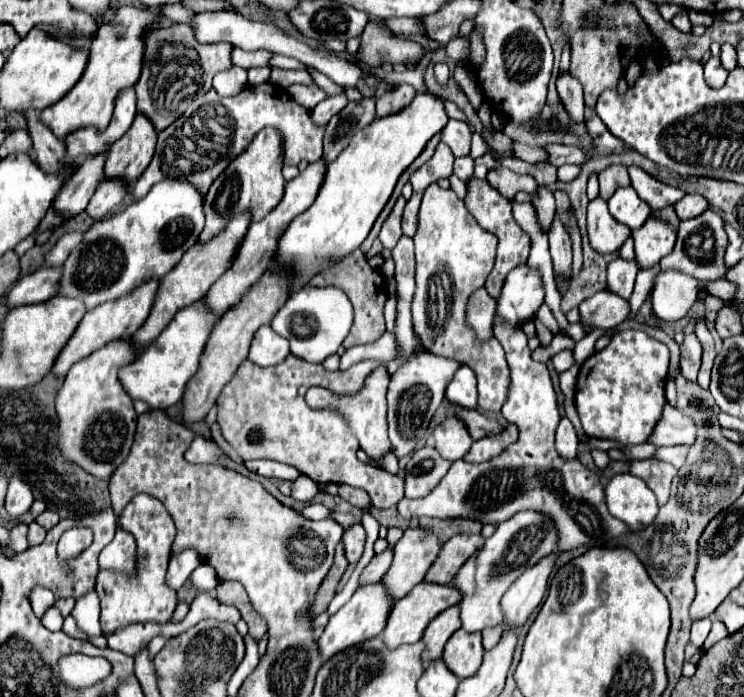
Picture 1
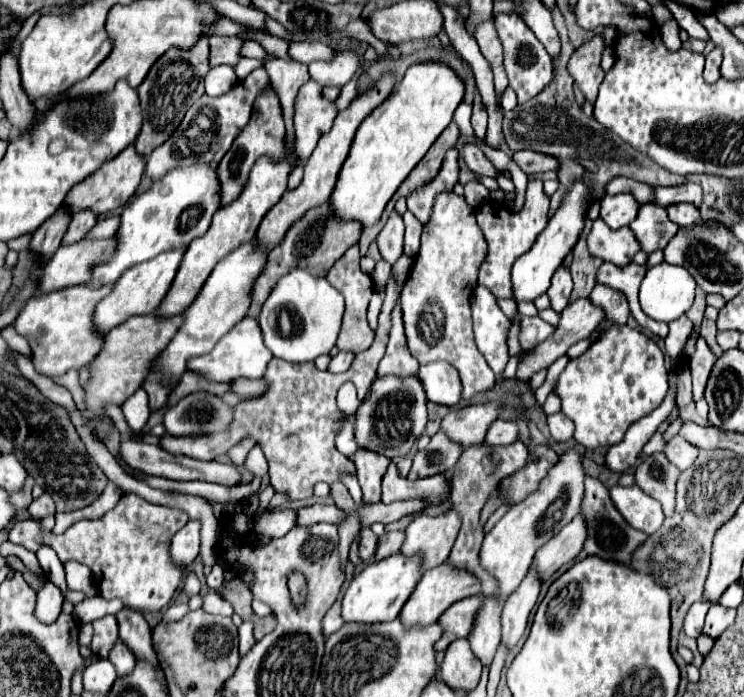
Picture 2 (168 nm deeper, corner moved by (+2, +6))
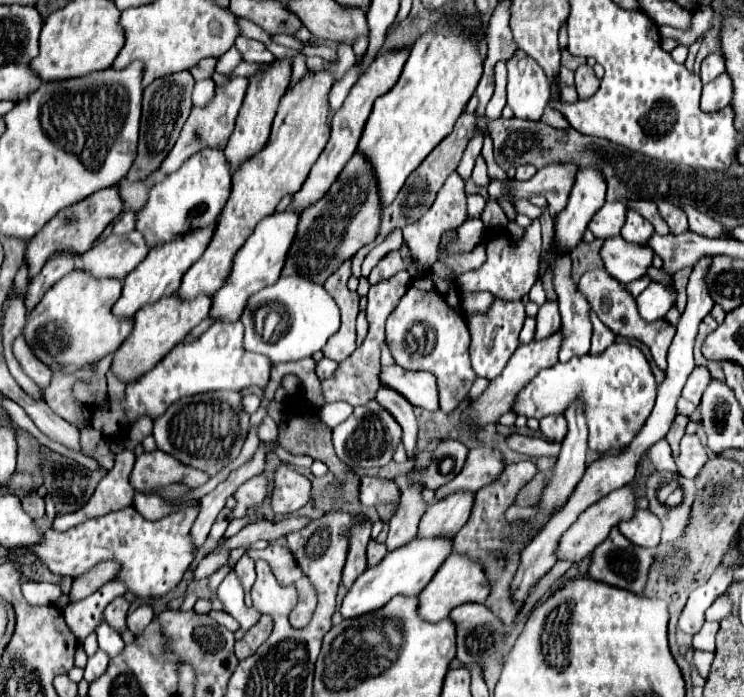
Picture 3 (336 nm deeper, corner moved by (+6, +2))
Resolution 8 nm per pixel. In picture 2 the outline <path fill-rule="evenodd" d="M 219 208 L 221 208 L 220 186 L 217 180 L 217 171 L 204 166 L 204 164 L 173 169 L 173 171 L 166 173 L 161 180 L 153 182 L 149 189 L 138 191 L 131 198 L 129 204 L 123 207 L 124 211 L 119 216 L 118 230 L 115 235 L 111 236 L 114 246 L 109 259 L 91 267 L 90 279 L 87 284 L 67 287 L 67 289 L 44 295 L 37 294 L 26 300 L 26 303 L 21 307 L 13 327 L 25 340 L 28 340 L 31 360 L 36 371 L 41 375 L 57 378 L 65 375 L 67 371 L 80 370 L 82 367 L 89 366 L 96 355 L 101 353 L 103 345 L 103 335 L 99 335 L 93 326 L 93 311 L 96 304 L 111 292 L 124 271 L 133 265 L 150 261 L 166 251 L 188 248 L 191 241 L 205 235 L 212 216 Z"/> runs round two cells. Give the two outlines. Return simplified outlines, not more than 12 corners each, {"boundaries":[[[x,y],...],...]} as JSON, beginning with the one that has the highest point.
{"boundaries":[[[173,169],[131,198],[89,286],[208,231],[217,171]],[[112,285],[26,300],[13,327],[38,373],[101,353],[93,311]]]}

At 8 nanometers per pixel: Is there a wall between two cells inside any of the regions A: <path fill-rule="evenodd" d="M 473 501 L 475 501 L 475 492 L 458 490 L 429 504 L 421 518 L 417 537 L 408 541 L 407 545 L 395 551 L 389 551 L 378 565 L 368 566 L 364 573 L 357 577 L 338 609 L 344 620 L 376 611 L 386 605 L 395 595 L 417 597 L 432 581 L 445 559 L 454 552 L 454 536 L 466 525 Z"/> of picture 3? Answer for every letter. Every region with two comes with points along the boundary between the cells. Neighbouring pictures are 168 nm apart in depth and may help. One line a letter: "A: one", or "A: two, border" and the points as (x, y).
A: two, border (417, 537), (437, 535), (453, 537)

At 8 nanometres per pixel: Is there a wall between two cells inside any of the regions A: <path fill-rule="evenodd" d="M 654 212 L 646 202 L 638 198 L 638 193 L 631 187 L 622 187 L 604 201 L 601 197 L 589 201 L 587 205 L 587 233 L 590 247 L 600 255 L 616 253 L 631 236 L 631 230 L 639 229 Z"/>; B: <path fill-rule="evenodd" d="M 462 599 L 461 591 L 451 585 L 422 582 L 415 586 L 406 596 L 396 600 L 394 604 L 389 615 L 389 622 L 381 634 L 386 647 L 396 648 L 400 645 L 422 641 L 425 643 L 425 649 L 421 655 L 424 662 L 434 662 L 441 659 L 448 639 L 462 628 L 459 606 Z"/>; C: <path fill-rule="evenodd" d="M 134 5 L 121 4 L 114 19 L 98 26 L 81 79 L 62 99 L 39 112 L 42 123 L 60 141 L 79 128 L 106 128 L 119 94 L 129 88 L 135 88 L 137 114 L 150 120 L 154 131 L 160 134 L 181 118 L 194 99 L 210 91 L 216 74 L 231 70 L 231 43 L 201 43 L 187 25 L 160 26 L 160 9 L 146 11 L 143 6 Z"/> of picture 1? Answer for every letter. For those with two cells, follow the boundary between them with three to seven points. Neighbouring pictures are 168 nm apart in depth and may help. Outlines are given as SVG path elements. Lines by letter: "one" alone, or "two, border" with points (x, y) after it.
A: two, border (607, 201), (606, 205), (609, 214), (619, 223), (626, 225), (630, 230)
B: two, border (458, 606), (453, 604), (442, 610), (425, 627), (421, 640)
C: two, border (159, 27), (152, 29), (144, 37), (144, 58), (140, 74), (134, 85), (135, 87)

